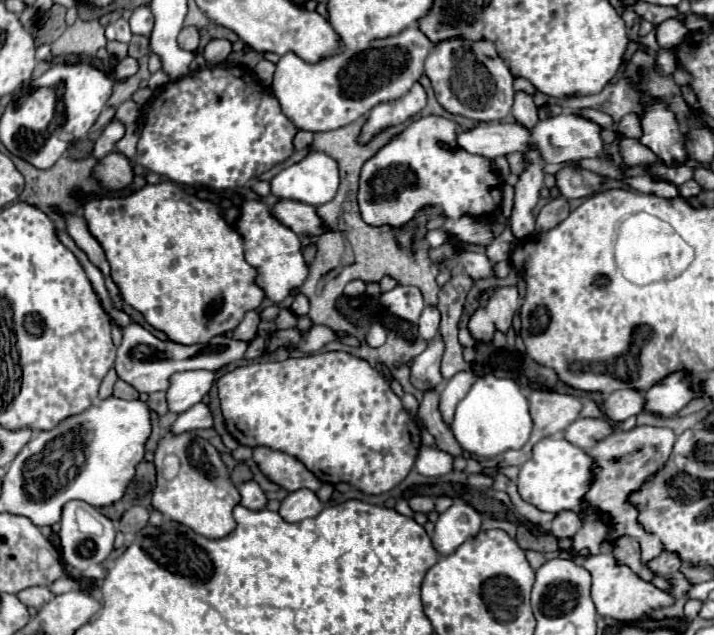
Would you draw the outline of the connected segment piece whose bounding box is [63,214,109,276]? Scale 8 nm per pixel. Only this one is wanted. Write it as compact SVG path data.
M63 214L63 216L65 216L65 224L67 224L67 234L89 256L89 260L107 276L109 274L109 262L105 258L105 252L103 252L101 244L97 242L97 238L93 238L89 234L85 218L77 216L77 214Z

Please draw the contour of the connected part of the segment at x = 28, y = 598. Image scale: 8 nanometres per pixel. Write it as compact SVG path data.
M33 586L33 588L25 588L17 594L17 598L27 606L27 608L41 608L45 602L49 602L53 598L51 590L45 586Z

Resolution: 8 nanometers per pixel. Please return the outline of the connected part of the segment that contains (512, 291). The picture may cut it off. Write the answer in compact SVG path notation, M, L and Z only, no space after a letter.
M503 286L503 288L491 290L485 308L491 314L491 318L495 322L495 328L501 330L501 332L507 332L509 326L511 326L513 314L519 308L517 286Z

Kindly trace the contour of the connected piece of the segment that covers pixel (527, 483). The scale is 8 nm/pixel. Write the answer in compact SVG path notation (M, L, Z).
M561 436L543 438L541 442L537 442L533 446L531 460L527 460L519 470L519 478L517 478L519 494L525 502L529 502L545 512L571 510L575 514L585 514L585 516L599 514L597 508L593 508L593 506L589 506L589 502L585 502L585 494L595 478L593 464L595 464L595 460L585 450L573 446L565 438L561 438Z

